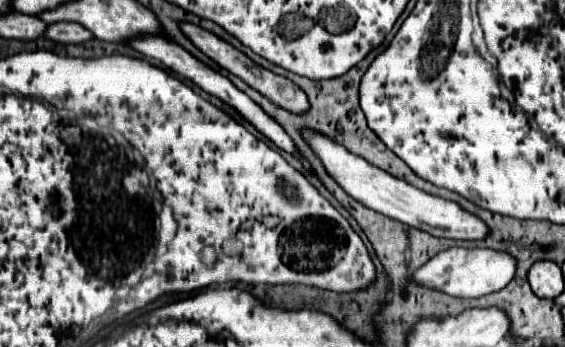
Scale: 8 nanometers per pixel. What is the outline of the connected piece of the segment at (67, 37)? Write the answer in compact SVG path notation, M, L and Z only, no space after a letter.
M54 23L54 25L48 25L48 33L46 33L48 39L54 39L58 43L74 43L74 45L80 45L84 41L90 41L94 39L94 35L84 29L82 25L78 23Z

